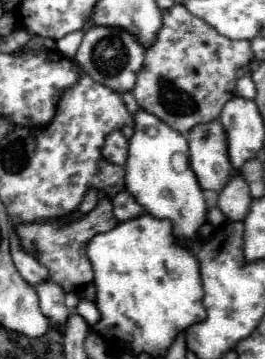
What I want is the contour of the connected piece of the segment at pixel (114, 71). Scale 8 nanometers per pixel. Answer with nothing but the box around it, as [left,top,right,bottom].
[74,25,146,93]

